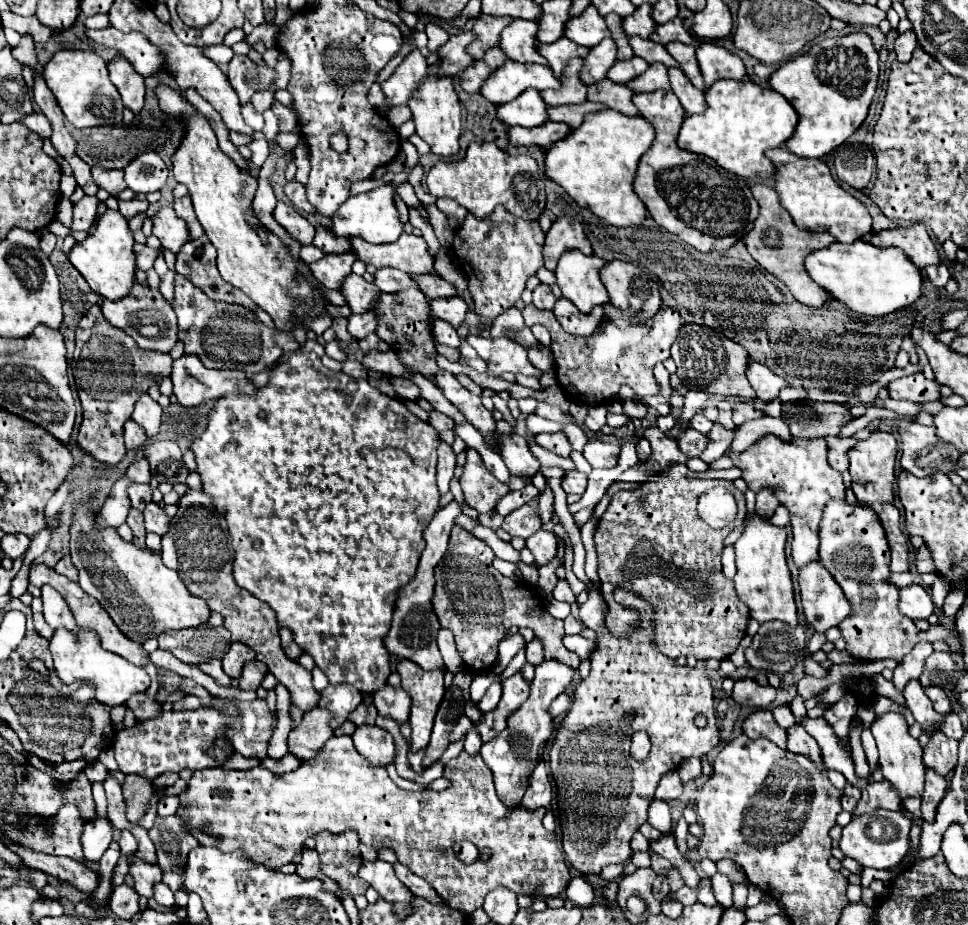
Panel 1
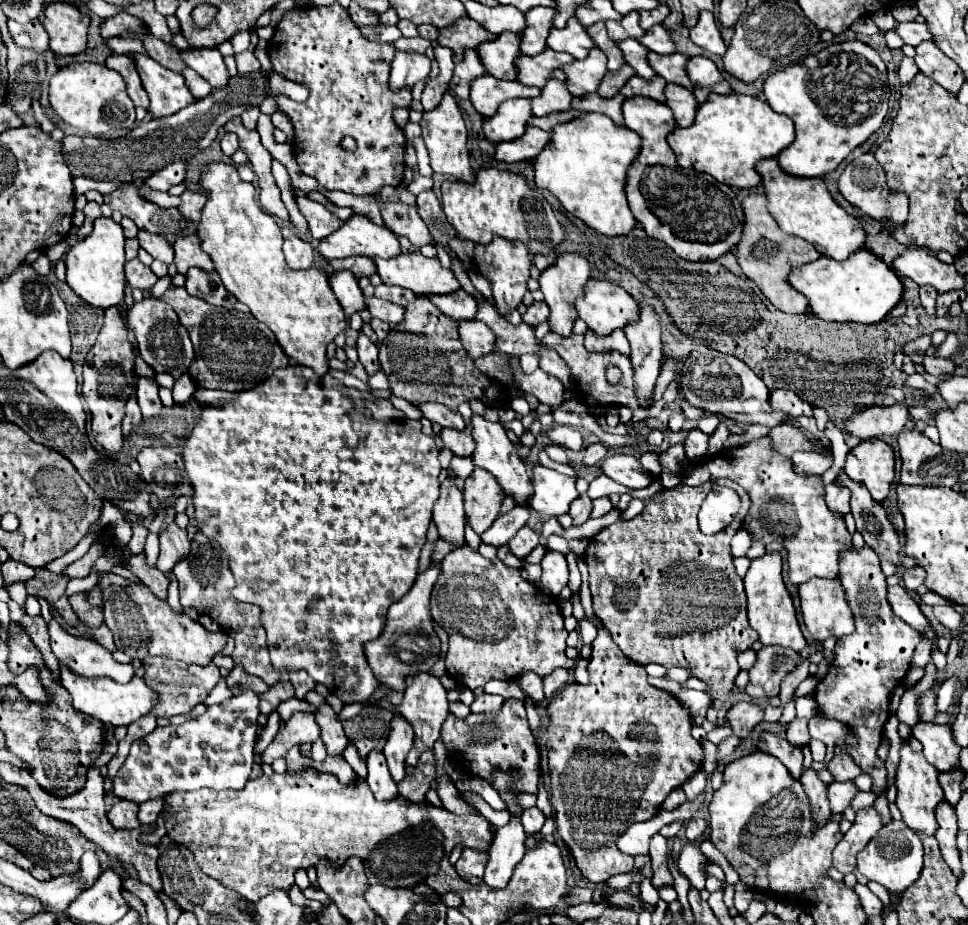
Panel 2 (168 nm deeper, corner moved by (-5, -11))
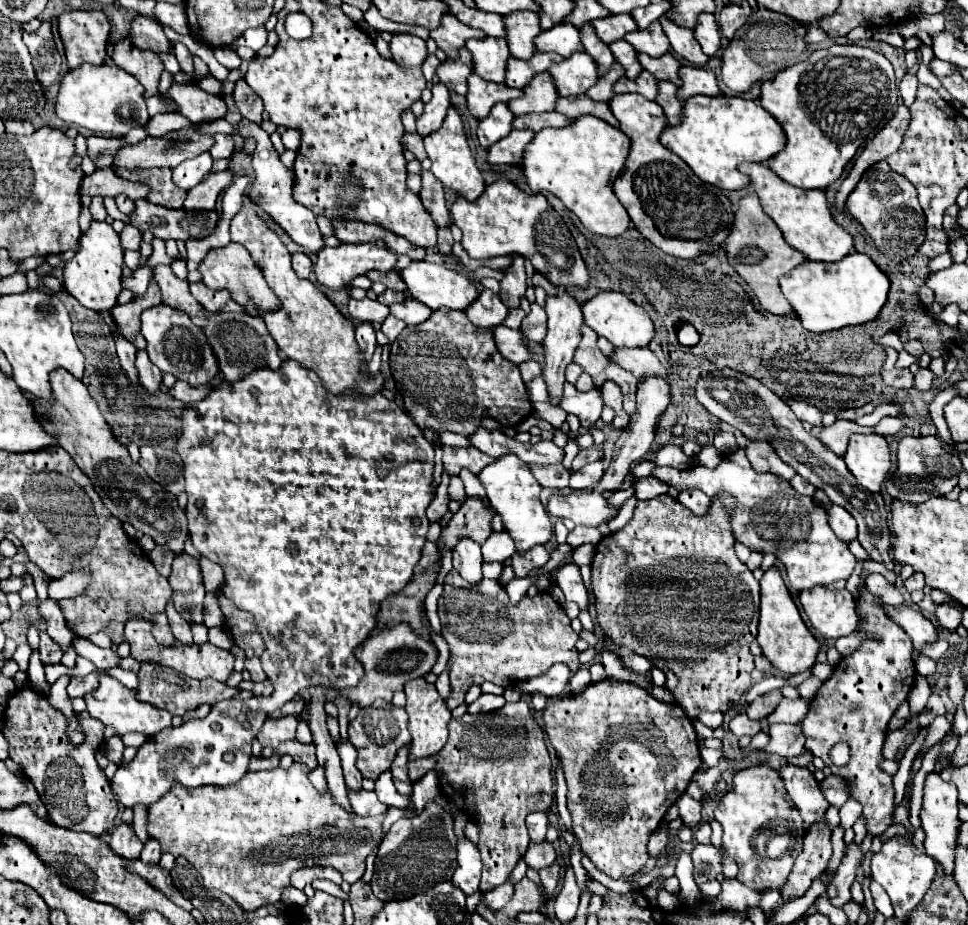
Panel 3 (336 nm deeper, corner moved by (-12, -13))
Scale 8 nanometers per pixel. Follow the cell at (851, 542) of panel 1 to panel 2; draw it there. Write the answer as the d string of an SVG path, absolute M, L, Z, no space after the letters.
M849 547L839 553L839 581L845 587L845 595L851 605L855 619L855 631L837 641L835 661L827 677L817 685L817 705L819 711L849 725L857 737L859 745L849 747L849 753L857 763L861 763L863 773L873 777L873 791L881 793L887 785L885 763L879 761L877 749L881 745L883 725L889 717L889 695L895 685L899 685L911 667L911 657L921 641L921 633L905 625L895 617L887 601L887 577L881 571L881 559L871 547L855 549Z

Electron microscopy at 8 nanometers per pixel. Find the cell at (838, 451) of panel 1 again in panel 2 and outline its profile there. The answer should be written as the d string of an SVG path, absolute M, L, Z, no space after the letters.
M835 481L825 485L825 501L833 511L841 511L843 515L849 513L849 499L851 499L849 487L841 487Z

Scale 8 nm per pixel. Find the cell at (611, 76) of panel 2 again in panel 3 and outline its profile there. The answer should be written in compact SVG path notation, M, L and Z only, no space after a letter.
M614 63L614 65L610 67L610 71L608 71L606 75L602 75L592 89L588 89L588 97L594 99L594 101L608 101L608 99L614 95L614 93L612 93L612 85L614 85L616 79L620 79L622 75L624 75L624 69L620 69L620 65Z

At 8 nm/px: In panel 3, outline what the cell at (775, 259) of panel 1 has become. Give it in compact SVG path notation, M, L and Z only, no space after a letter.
M748 193L738 201L738 211L734 213L734 225L730 229L730 235L724 241L724 251L728 257L728 263L734 267L734 271L750 285L750 289L756 293L760 305L764 311L774 315L788 315L792 313L792 307L788 305L786 297L780 293L778 277L790 273L796 265L804 263L804 257L796 253L784 237L780 237L780 231L776 229L776 223L770 221L770 217L760 209L760 201L756 193Z

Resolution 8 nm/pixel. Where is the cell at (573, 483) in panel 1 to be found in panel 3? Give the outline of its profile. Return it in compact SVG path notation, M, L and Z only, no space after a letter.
M576 527L576 529L568 535L566 543L568 543L572 549L576 549L576 547L586 545L586 543L598 543L598 539L600 539L598 529L584 529L584 527Z

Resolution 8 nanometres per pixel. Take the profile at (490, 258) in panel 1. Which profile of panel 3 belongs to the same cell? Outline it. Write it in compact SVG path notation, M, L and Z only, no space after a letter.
M512 257L514 265L506 269L504 279L500 281L500 299L508 309L516 309L520 305L520 299L526 293L526 273L524 273L524 259L522 257Z

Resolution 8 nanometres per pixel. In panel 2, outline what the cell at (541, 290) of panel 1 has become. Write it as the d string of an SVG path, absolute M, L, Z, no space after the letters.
M535 301L535 303L527 309L527 313L523 315L523 321L529 323L529 325L539 325L539 323L543 323L547 317L549 317L549 307L547 307L547 303L545 303L545 301Z

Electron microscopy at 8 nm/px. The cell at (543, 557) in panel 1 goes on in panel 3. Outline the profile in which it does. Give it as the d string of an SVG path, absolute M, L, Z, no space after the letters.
M564 565L556 571L556 585L564 591L566 601L574 601L580 609L588 609L588 591L580 577L578 565Z

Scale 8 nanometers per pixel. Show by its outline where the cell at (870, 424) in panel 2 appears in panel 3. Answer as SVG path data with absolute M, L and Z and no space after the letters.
M836 419L830 427L824 427L818 435L820 443L826 445L830 451L834 451L836 455L844 455L844 449L848 445L848 437L854 435L854 433L870 433L874 429L870 427L860 427L856 425L854 421L842 421L842 419Z

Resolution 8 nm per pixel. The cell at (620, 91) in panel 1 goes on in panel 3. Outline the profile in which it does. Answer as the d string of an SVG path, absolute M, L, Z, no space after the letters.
M586 95L560 97L556 101L556 111L566 115L566 117L570 117L570 119L576 119L576 117L582 117L582 115L594 115L594 117L610 123L612 127L618 127L616 119L612 117L612 111L608 109L608 105L602 103L602 101L592 101Z

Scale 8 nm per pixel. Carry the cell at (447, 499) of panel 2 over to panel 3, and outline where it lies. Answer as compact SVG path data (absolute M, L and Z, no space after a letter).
M460 541L452 551L452 563L460 577L470 585L478 585L482 581L482 553L480 545L476 545L474 541Z

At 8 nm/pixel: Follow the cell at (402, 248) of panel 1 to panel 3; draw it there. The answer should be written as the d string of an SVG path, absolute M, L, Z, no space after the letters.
M412 261L408 269L402 271L402 279L408 285L408 295L414 297L416 301L422 301L424 305L428 305L430 309L440 309L440 307L448 307L448 309L458 309L464 311L470 303L476 301L478 297L478 289L476 285L462 273L456 273L452 269L446 269L444 265L434 265L428 261Z

